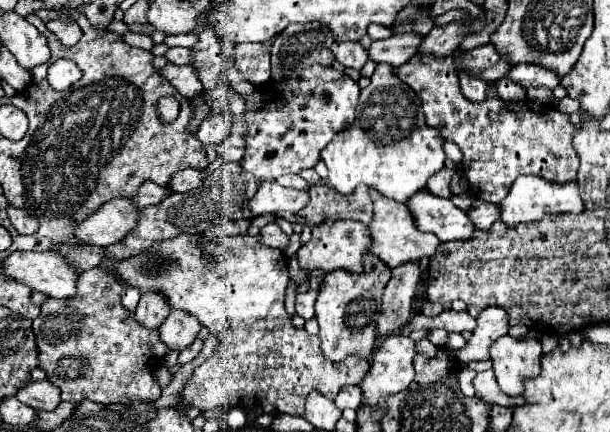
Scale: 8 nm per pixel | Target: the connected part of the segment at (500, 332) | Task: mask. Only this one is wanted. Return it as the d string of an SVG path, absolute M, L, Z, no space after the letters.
M489 306L479 312L477 316L477 328L473 330L473 336L467 340L465 348L457 352L459 362L471 362L471 360L489 360L489 348L491 344L505 336L509 330L507 314L503 308Z

